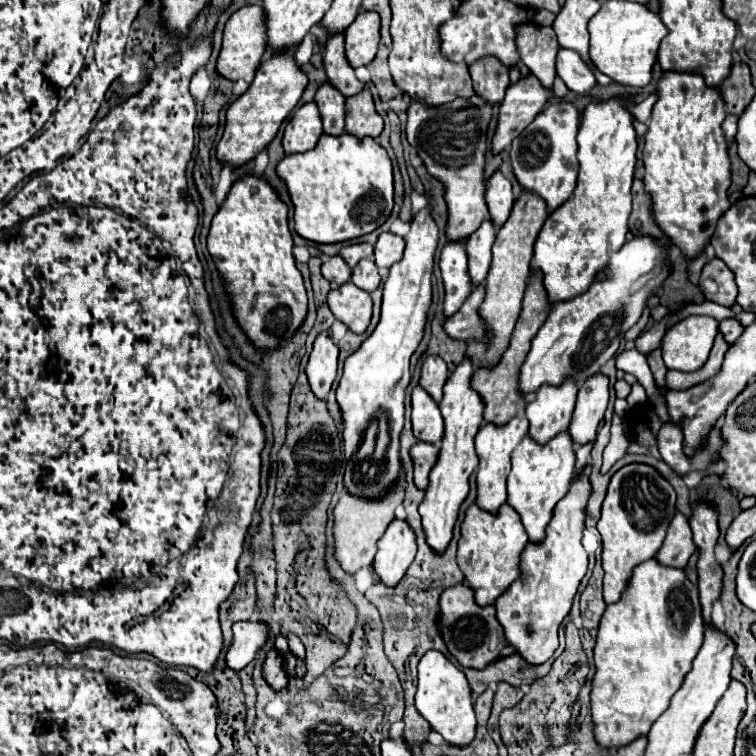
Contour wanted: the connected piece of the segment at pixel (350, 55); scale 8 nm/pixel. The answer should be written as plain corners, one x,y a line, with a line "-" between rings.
360,12
346,30
346,58
352,68
374,60
380,42
380,16
376,12

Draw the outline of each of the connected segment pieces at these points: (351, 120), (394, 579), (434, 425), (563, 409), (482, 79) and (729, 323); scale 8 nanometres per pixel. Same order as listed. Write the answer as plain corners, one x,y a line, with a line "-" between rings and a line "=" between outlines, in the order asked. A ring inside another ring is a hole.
364,86
362,92
346,98
346,132
354,134
356,138
376,138
382,132
382,116
374,108
374,98
368,86
=
394,518
378,542
374,570
386,586
396,586
416,558
416,534
406,520
=
422,388
412,392
412,430
420,442
438,444
444,436
444,420
438,404
=
570,380
566,384
562,384
562,388
554,388
550,384
544,384
538,390
538,394
534,396
534,400
528,402
526,418
530,420
530,436
538,444
546,444
552,436
556,436
558,432
564,432
568,428
570,416
574,410
574,402
576,402
576,392
578,392
578,384
570,384
=
486,56
486,60
476,60
470,66
470,76
474,82
474,90
490,104
504,100
504,92
510,84
510,78
508,68
500,60
494,60
490,56
=
724,318
720,322
720,332
724,334
724,338
726,338
728,344
734,344
738,340
738,336
744,332
744,326
736,318

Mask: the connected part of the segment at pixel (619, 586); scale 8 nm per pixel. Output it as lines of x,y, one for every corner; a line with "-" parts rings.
648,464
622,466
608,484
608,494
602,504
598,532
602,536
602,568
604,568
604,600
618,602
632,568
660,550
670,520
676,512
676,492
672,484

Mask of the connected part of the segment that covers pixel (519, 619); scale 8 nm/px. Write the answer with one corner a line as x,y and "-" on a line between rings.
590,464
572,478
568,494
556,504
554,516
552,516
550,524
546,526
544,540
540,540
540,544
528,542
526,548
522,550
518,582
514,580
510,584
510,588
496,600
496,616
498,616
500,624
504,626
506,640
510,644
514,644
516,652
522,654
524,660
530,664
546,662
558,648
558,626
570,612
578,584
584,578
586,568
588,568
588,554
582,546
582,532
584,532
584,522
586,522
586,500
590,498
590,478
588,476
590,476

